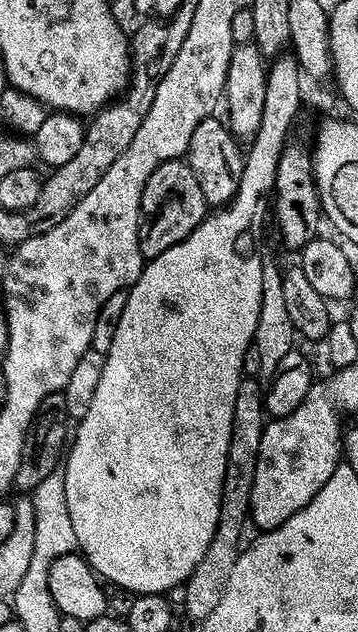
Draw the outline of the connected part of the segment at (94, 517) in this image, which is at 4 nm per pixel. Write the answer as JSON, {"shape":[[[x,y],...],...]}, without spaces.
{"shape":[[[284,53],[274,60],[276,61],[273,65],[271,62],[267,70],[261,123],[249,144],[250,151],[248,153],[247,150],[245,156],[244,169],[240,174],[240,180],[237,181],[234,200],[227,207],[213,212],[216,213],[213,217],[212,214],[205,216],[200,226],[184,241],[162,251],[162,255],[151,258],[140,272],[140,278],[127,290],[128,302],[120,313],[120,322],[116,325],[112,346],[106,349],[102,379],[98,379],[98,391],[94,391],[94,399],[90,400],[89,410],[75,426],[74,436],[71,438],[70,448],[62,465],[62,476],[66,487],[66,507],[70,515],[70,523],[74,523],[74,535],[79,552],[92,566],[92,570],[109,586],[112,584],[120,589],[129,589],[132,595],[142,593],[164,595],[169,592],[167,589],[172,589],[175,585],[176,588],[183,586],[194,571],[194,567],[198,567],[198,559],[206,555],[206,547],[210,547],[210,539],[214,539],[214,531],[220,522],[220,500],[224,494],[224,479],[230,472],[228,448],[232,438],[234,403],[242,380],[240,368],[244,365],[244,352],[250,349],[256,335],[256,324],[260,318],[260,300],[264,294],[262,283],[264,266],[261,258],[258,259],[252,254],[252,220],[259,215],[260,204],[267,199],[269,202],[273,194],[277,167],[285,152],[284,141],[293,121],[298,117],[298,114],[292,110],[292,69],[297,65],[296,59],[293,54]]]}

